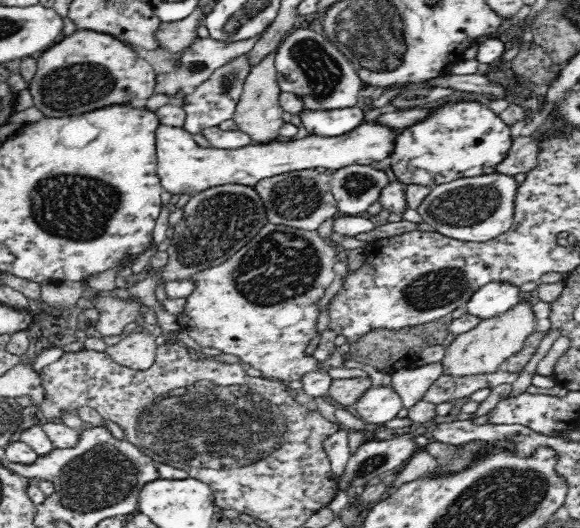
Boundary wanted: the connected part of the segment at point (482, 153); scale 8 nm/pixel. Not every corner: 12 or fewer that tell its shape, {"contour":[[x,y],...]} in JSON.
{"contour":[[447,102],[398,132],[388,172],[432,188],[512,147],[488,105]]}

